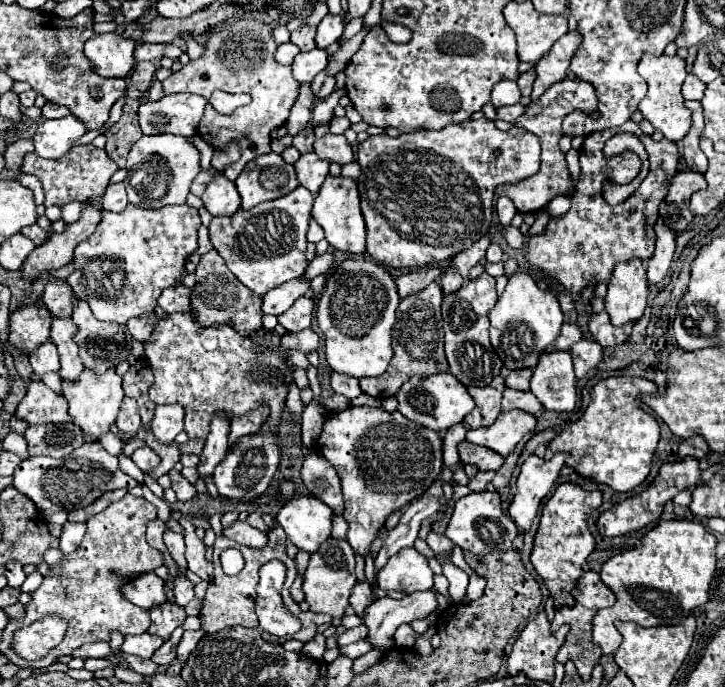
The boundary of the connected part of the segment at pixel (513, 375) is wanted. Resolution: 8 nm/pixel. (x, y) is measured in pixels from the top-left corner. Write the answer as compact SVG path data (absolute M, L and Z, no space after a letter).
M521 369L521 371L511 371L505 377L507 387L511 389L519 389L519 391L529 391L529 379L531 379L531 369Z

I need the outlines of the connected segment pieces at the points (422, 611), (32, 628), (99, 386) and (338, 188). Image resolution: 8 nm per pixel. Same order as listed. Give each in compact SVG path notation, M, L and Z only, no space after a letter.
M433 589L411 593L399 601L391 597L381 597L365 609L363 623L369 629L367 641L373 649L389 651L395 645L393 635L399 625L411 623L415 619L425 619L433 613L435 607L437 599Z
M49 615L49 617L37 619L35 623L17 629L17 633L11 641L11 647L23 659L29 659L29 661L41 659L47 655L47 651L51 651L55 645L61 643L67 627L69 625L59 615Z
M115 367L107 369L103 375L95 375L89 369L83 369L83 373L77 377L77 381L63 381L61 387L63 387L65 399L69 401L69 413L71 413L75 425L79 425L85 433L89 433L97 439L109 431L109 425L115 423L115 417L119 413L121 399L123 399L121 377L117 375Z
M327 175L319 193L315 195L311 217L323 227L325 239L335 249L349 251L353 255L365 253L367 229L365 229L365 221L363 221L363 215L361 215L361 209L359 209L359 191L357 191L357 181L355 179L341 177L341 175L339 177Z

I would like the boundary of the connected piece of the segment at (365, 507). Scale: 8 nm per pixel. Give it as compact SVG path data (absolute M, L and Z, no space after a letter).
M347 407L341 413L331 413L325 419L323 433L319 437L319 451L335 467L343 485L343 515L349 523L346 540L363 557L369 553L371 541L383 527L387 515L403 509L411 499L423 495L443 469L443 439L437 431L417 425L403 417L399 411L385 411L383 407Z

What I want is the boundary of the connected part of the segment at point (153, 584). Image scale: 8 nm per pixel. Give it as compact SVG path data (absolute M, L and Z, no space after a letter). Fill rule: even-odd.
M141 573L137 577L131 577L123 587L121 593L127 601L141 609L151 609L155 605L165 603L165 589L163 579L155 573Z

